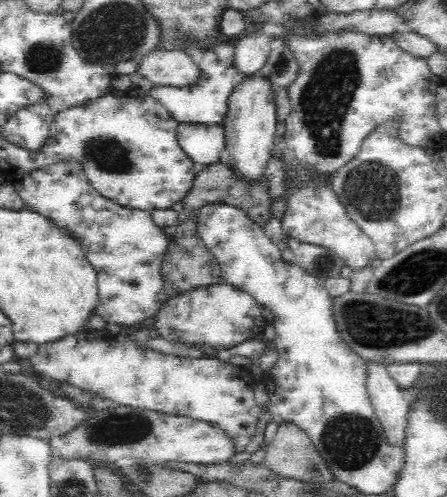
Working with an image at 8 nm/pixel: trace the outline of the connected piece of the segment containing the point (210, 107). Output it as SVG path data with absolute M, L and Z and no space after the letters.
M222 44L208 52L204 52L198 62L198 80L193 85L185 87L153 86L149 95L162 104L166 111L179 123L222 123L228 106L228 96L238 88L242 82L235 72L232 62L233 44Z

